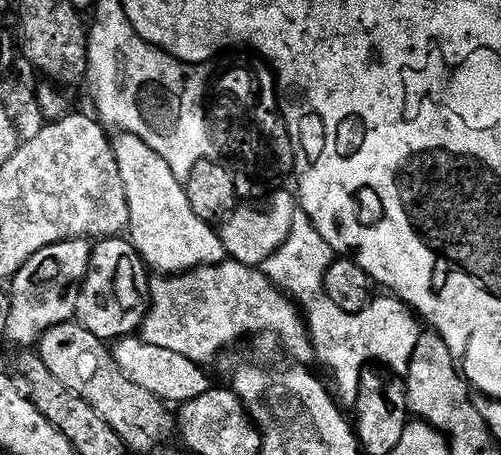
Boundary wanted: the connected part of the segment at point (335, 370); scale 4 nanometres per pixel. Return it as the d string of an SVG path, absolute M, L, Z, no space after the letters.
M298 211L287 241L264 259L260 268L265 277L293 299L304 314L315 358L319 362L322 360L327 371L334 376L338 384L337 400L343 406L352 407L358 401L360 379L367 367L377 363L399 375L410 370L410 360L420 334L420 321L409 306L393 295L387 296L387 301L371 300L359 313L345 313L325 293L325 273L335 260L334 249L324 243L324 235L316 231L312 219Z

